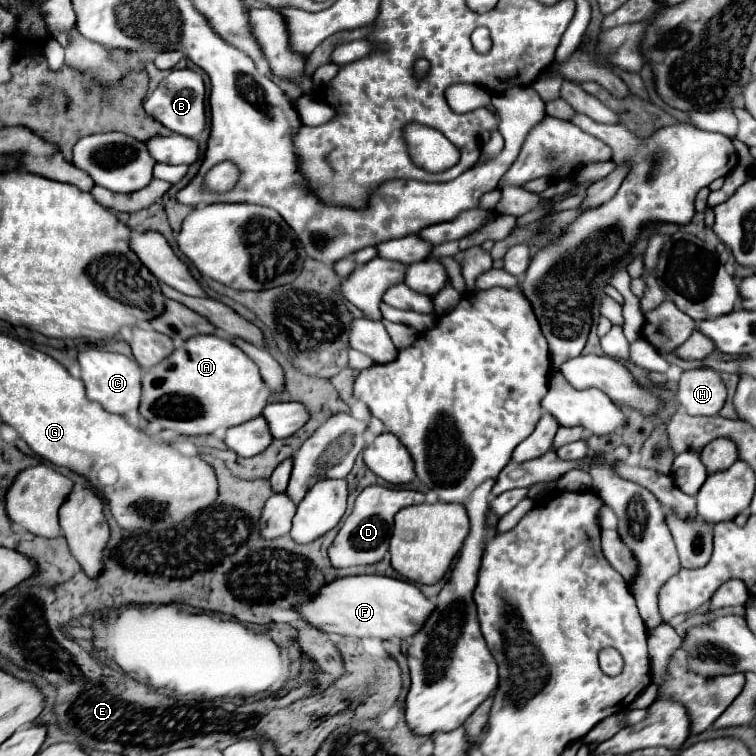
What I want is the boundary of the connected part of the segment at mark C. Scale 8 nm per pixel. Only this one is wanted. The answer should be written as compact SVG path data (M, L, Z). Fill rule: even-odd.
M84 350L78 354L78 362L82 368L82 382L86 388L86 396L92 402L98 402L104 410L112 414L126 414L140 406L140 376L142 370L136 366L134 358L124 354L104 352L104 350Z

